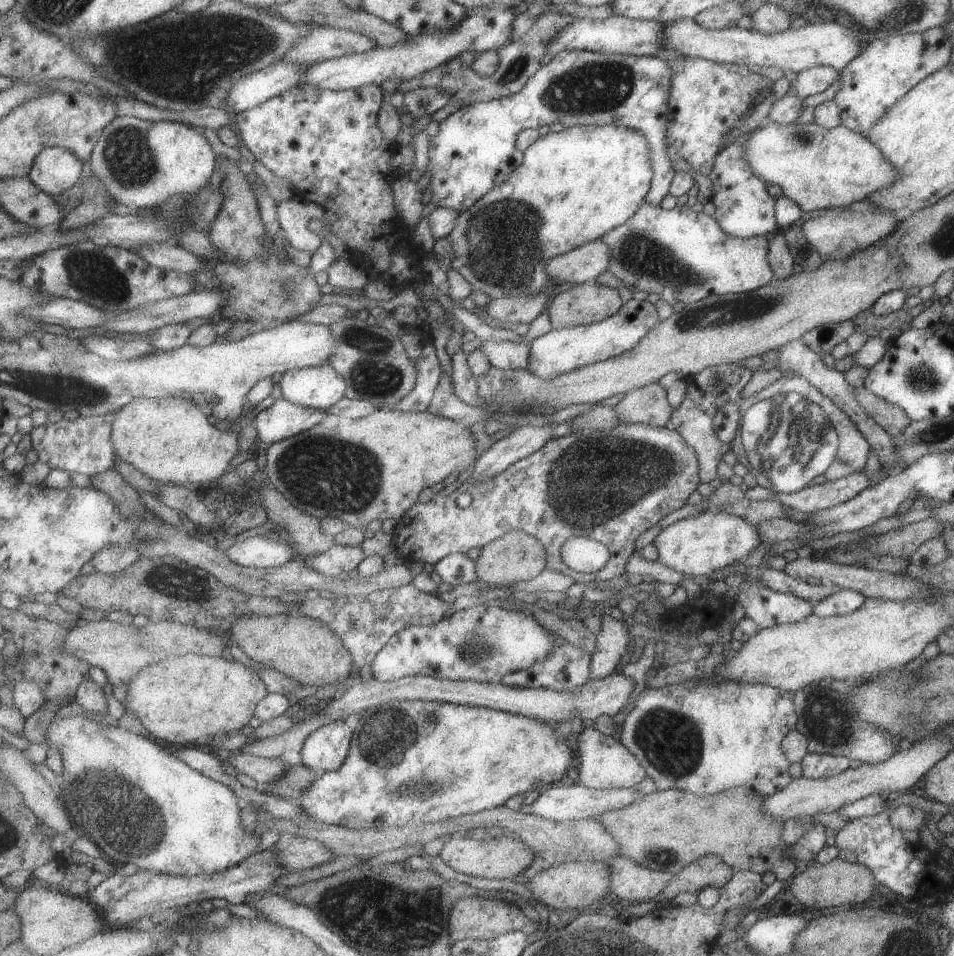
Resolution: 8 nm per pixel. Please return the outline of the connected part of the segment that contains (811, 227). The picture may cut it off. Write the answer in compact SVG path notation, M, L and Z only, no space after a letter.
M831 207L823 210L821 216L803 222L800 228L805 241L819 253L819 258L844 260L889 234L897 224L893 214L884 210L860 214L845 207Z

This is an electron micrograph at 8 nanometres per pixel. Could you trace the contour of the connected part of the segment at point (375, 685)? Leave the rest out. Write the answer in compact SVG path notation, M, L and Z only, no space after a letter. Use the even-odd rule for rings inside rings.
M621 673L608 675L601 679L592 679L584 686L572 692L560 692L550 689L531 689L511 687L502 683L480 681L453 681L448 679L435 679L425 676L407 676L402 680L382 682L374 676L365 681L355 681L347 690L341 691L325 708L320 707L311 718L295 724L292 730L281 736L256 741L243 751L252 753L257 757L271 759L281 756L285 750L294 750L302 753L307 738L319 728L325 727L334 721L351 721L359 717L365 710L396 701L432 701L435 703L456 703L477 707L488 707L497 711L506 711L515 715L535 718L547 723L557 722L558 725L568 725L573 718L579 716L581 720L592 720L600 715L612 717L623 708L626 699L632 692L634 682L632 678L622 676Z

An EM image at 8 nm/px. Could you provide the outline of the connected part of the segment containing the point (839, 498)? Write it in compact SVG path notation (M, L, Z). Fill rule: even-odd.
M864 470L858 474L827 481L821 485L807 485L793 493L777 493L771 488L771 500L795 511L815 512L842 504L868 487Z

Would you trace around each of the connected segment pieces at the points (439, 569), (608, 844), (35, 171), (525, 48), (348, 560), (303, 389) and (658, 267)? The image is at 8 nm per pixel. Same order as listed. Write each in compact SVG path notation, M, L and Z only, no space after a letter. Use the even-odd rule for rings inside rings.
M454 553L434 566L433 573L441 582L453 587L479 581L476 562L467 553Z
M502 807L495 810L487 809L487 812L477 814L479 826L503 826L503 829L518 834L521 841L525 842L536 857L534 864L524 873L525 885L538 876L541 872L556 865L572 861L600 861L605 863L610 857L618 856L618 845L612 837L595 820L582 819L579 821L553 821L535 814L527 815L520 811L513 811Z
M50 147L36 157L29 178L46 194L57 197L80 185L81 172L83 162L73 152Z
M549 3L547 9L521 38L500 49L500 66L493 76L483 79L472 67L465 67L459 56L445 62L447 74L442 77L438 86L452 96L452 101L464 100L470 104L493 101L519 93L542 68L541 59L550 52L550 43L572 22L572 16L567 16L565 12L556 10L551 5Z
M334 545L325 553L307 559L306 564L327 578L332 578L339 577L343 572L353 575L366 558L362 546Z
M330 365L304 367L285 373L277 393L300 406L327 411L346 397L346 382Z
M643 201L630 220L608 231L600 240L612 250L612 258L607 268L611 274L621 279L631 291L658 294L660 299L671 306L677 302L683 305L693 303L708 295L747 293L774 280L767 261L768 236L756 235L747 239L731 237L720 230L712 216L693 212L686 205L663 210Z

